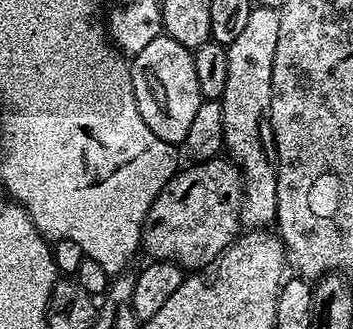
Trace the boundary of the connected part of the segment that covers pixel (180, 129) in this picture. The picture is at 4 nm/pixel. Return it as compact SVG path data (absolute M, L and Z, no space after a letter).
M166 33L154 37L153 41L141 49L129 63L131 84L133 85L133 97L137 101L137 109L141 112L141 121L161 137L161 141L176 145L186 144L189 137L189 129L193 126L193 117L197 109L205 101L201 93L201 85L197 85L197 69L193 69L195 60L192 48L173 41Z

